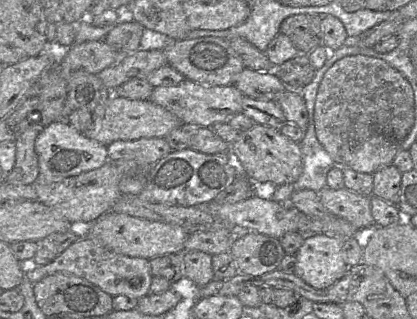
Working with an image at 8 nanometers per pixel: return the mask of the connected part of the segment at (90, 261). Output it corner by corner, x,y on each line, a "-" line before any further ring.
84,236
71,244
51,263
44,266
25,266
25,275
32,284
55,273
69,273
81,277
112,297
125,295
136,299
140,299
150,293
150,285
153,278
150,260
118,254

